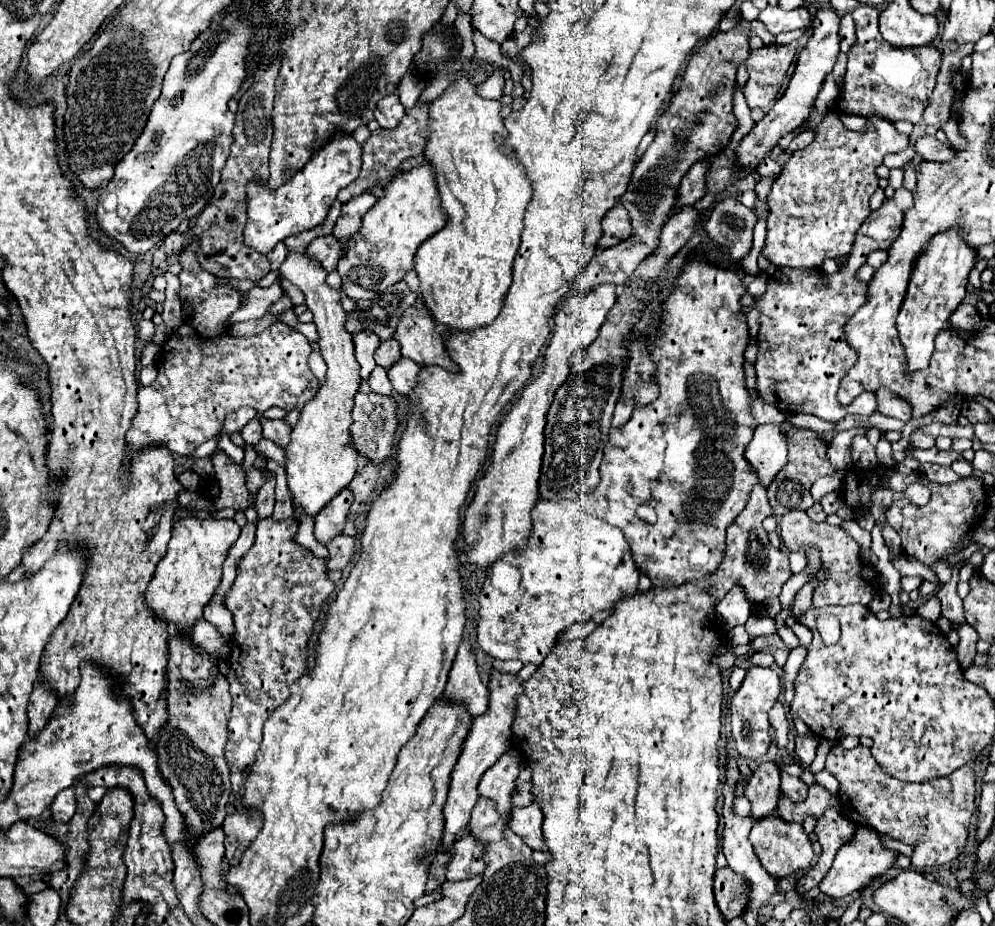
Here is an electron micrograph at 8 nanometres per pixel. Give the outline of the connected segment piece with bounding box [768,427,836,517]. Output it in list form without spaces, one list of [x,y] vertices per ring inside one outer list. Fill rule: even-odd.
[[[788,427],[786,437],[788,437],[788,449],[790,449],[788,465],[774,477],[774,481],[768,487],[770,505],[772,505],[776,517],[782,517],[792,509],[802,509],[802,511],[810,509],[814,505],[814,499],[810,495],[812,483],[818,477],[824,477],[824,475],[830,475],[836,471],[826,459],[826,441],[818,433],[808,431],[808,429],[790,429]]]

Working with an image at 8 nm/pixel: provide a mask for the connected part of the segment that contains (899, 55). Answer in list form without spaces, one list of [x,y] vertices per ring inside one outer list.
[[[860,5],[852,11],[852,17],[856,21],[856,41],[848,51],[848,69],[836,99],[838,113],[862,117],[878,115],[890,123],[900,119],[918,123],[936,87],[936,75],[942,67],[940,51],[932,45],[906,49],[892,47],[878,31],[876,7],[872,5]]]

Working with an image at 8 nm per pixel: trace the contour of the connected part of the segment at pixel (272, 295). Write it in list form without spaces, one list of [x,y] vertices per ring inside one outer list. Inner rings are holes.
[[[272,285],[268,289],[262,289],[262,287],[254,287],[248,291],[246,295],[246,303],[232,315],[232,323],[238,323],[238,321],[248,321],[248,319],[260,319],[264,317],[266,309],[270,303],[274,303],[278,299],[278,287]]]

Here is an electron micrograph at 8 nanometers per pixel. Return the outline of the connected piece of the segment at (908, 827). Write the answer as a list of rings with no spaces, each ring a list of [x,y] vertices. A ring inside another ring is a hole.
[[[836,745],[828,753],[828,771],[840,783],[840,811],[846,815],[846,819],[870,825],[906,845],[916,845],[912,853],[914,867],[928,869],[934,865],[944,865],[962,853],[970,817],[976,807],[972,767],[964,765],[952,775],[924,783],[904,783],[884,773],[870,748],[858,745],[856,749],[844,749],[842,745]]]

